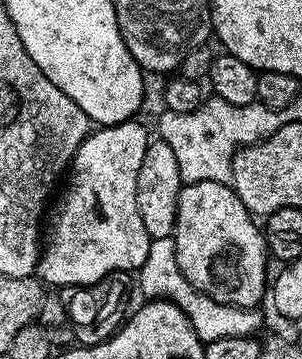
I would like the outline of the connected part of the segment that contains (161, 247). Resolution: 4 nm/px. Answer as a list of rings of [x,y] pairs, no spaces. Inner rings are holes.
[[[155,238],[149,243],[147,260],[141,265],[139,273],[136,275],[137,282],[141,285],[141,290],[149,300],[164,300],[174,302],[191,320],[197,335],[201,337],[202,343],[223,340],[231,336],[248,338],[256,335],[257,329],[261,326],[261,310],[257,308],[246,308],[244,306],[228,306],[222,302],[217,302],[211,296],[199,292],[177,263],[175,256],[175,244],[172,238]],[[138,277],[138,278],[137,278]]]

